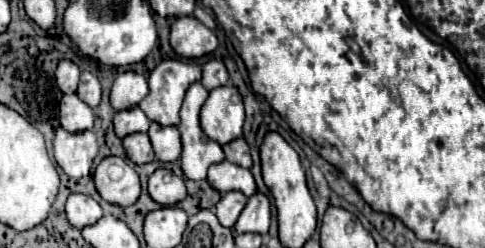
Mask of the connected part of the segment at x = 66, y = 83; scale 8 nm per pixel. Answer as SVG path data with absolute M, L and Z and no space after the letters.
M61 61L57 71L55 71L55 79L57 79L57 87L63 93L75 93L77 85L79 85L79 67L73 61Z

